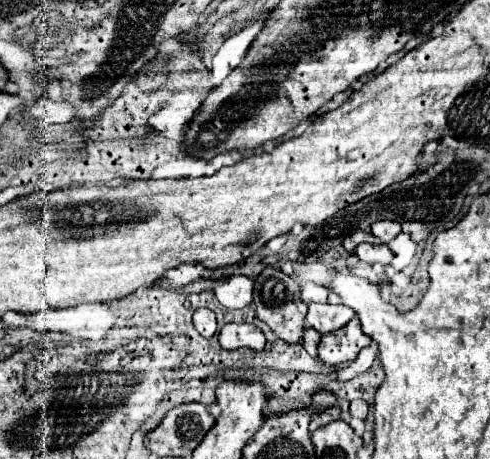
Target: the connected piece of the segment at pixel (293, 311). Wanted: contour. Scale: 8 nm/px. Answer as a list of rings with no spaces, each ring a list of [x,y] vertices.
[[[269,266],[259,276],[255,276],[253,286],[255,286],[253,288],[253,304],[255,304],[257,318],[263,320],[281,340],[291,342],[291,344],[299,342],[303,338],[305,314],[307,314],[307,306],[303,306],[303,302],[299,300],[299,284],[285,272]]]

